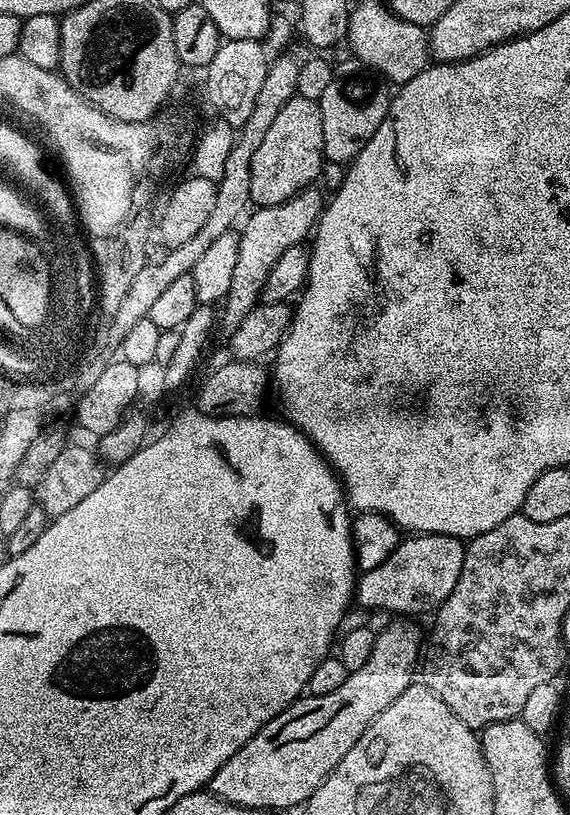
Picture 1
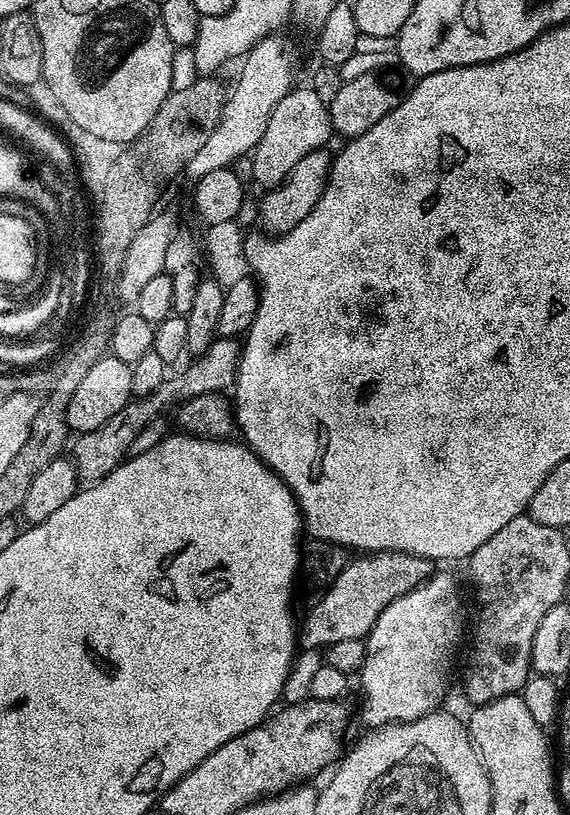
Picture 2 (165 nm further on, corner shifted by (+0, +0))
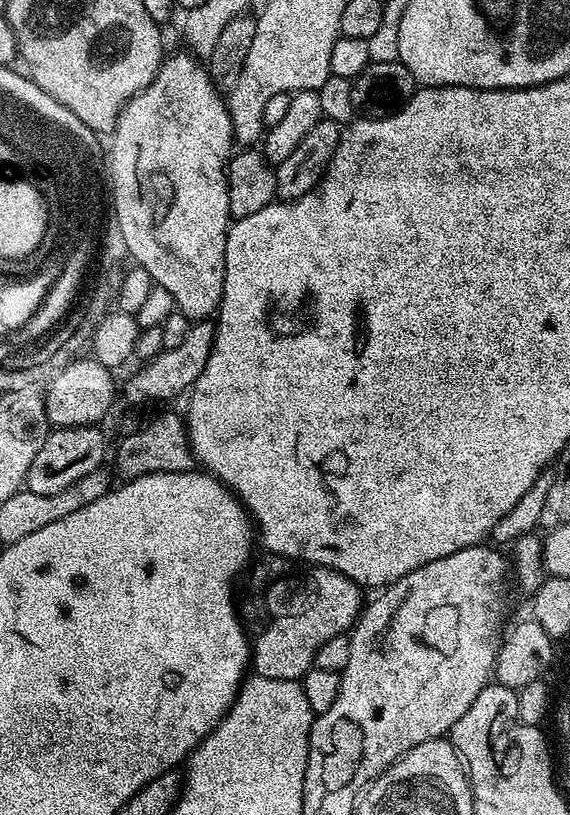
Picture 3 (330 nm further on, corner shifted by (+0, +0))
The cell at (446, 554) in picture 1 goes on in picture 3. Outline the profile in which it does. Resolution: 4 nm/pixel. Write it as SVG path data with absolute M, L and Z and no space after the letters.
M316 566L309 572L312 573L305 578L304 589L292 609L274 617L265 626L264 633L257 640L255 637L250 648L250 664L255 675L300 680L315 665L320 647L330 638L351 633L359 620L366 604L361 585L332 568Z

